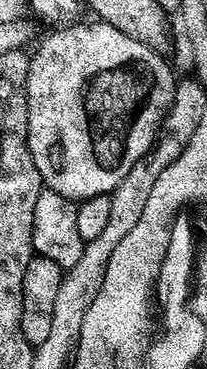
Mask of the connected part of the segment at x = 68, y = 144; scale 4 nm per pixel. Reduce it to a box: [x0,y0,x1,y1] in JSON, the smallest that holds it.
[26,21,176,201]

